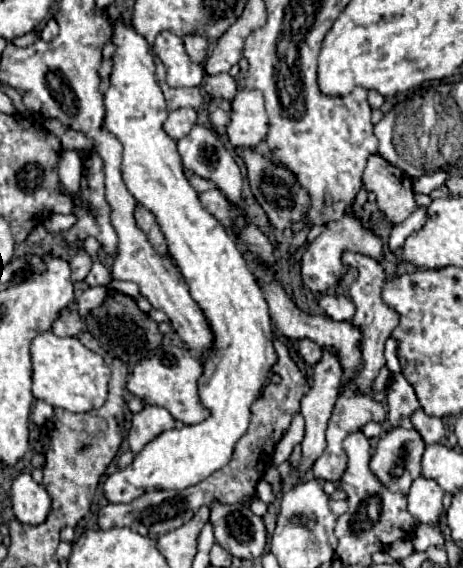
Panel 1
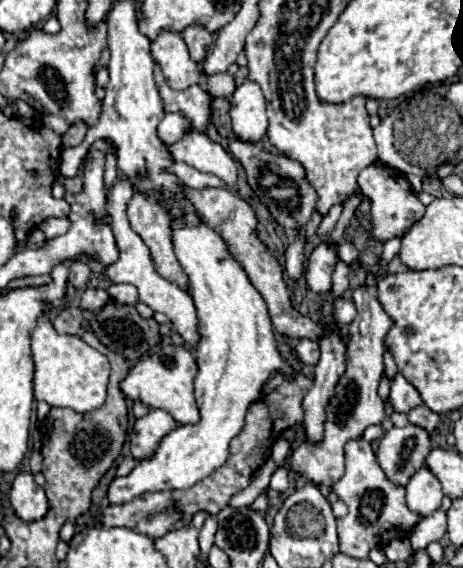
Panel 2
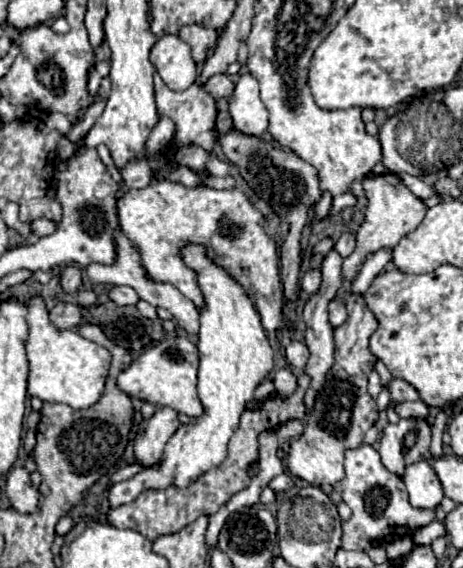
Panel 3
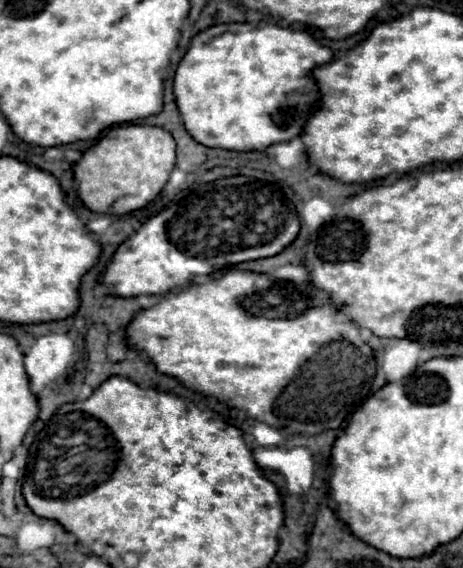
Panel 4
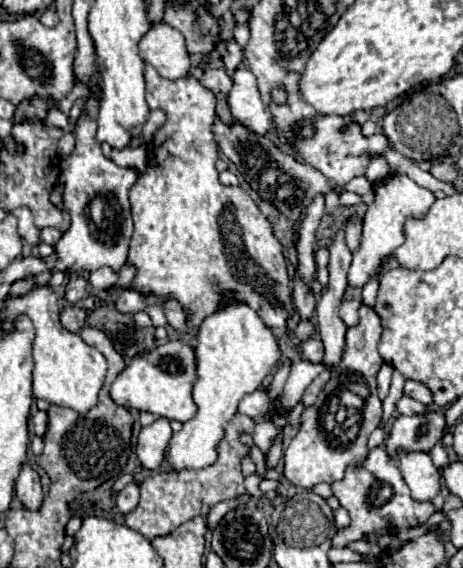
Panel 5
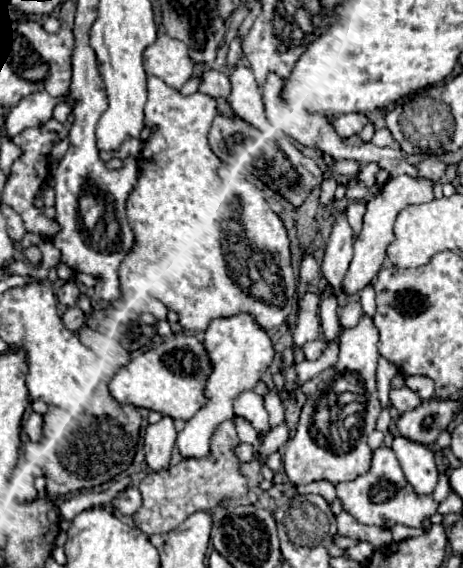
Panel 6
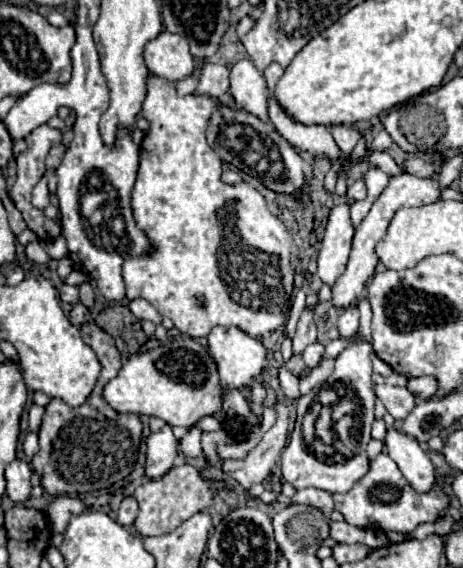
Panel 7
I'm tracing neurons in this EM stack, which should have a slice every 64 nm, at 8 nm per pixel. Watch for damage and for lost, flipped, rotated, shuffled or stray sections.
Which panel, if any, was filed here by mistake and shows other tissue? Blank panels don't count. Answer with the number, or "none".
4

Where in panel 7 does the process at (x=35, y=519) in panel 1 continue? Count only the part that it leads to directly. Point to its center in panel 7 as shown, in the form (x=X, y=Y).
(x=18, y=475)

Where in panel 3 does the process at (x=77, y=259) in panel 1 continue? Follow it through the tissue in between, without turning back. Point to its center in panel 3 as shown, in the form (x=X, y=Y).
(x=71, y=279)

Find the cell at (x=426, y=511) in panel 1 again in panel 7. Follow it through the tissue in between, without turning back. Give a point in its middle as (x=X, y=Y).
(x=416, y=466)

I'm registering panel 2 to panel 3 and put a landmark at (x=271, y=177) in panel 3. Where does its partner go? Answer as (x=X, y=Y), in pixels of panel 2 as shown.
(x=273, y=180)

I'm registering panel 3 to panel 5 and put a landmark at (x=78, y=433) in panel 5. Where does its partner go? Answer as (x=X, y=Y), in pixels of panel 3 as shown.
(x=73, y=430)

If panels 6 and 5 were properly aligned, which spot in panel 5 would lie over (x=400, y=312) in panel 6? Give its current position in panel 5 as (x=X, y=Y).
(x=401, y=315)

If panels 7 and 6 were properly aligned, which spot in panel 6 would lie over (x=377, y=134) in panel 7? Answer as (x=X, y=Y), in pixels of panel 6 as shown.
(x=380, y=130)

